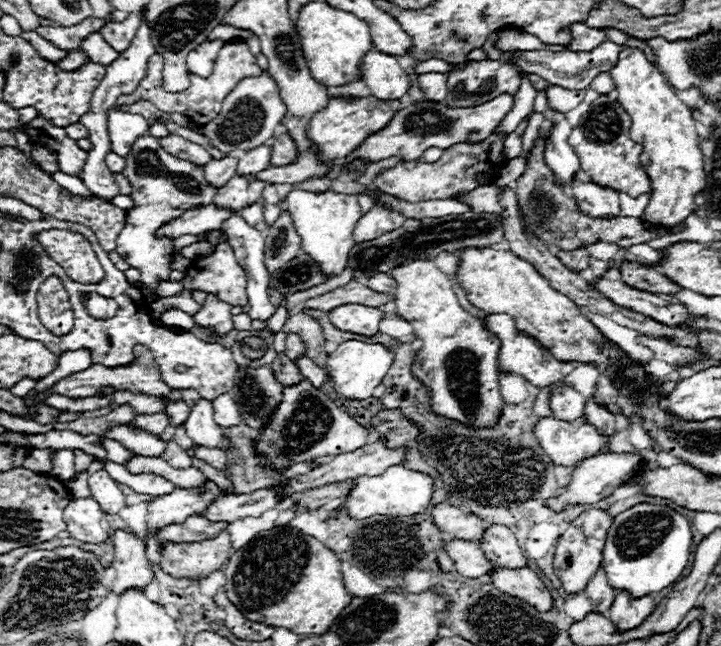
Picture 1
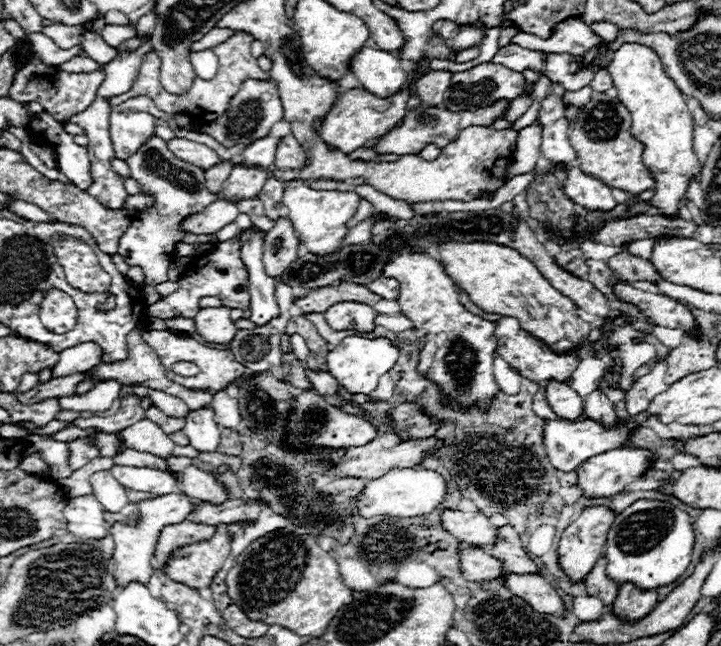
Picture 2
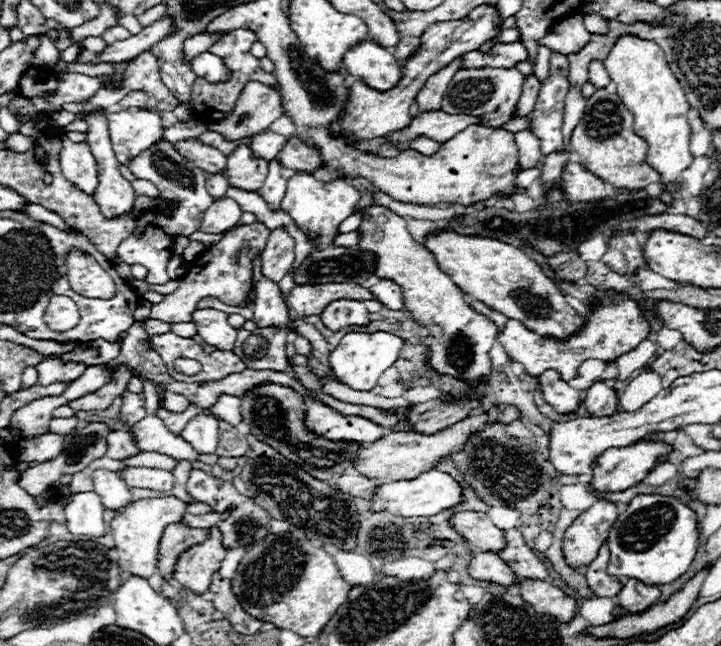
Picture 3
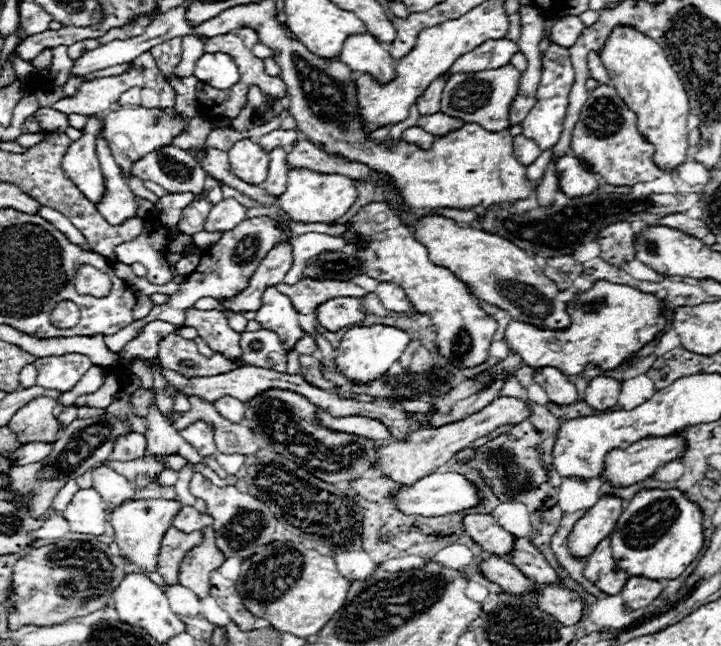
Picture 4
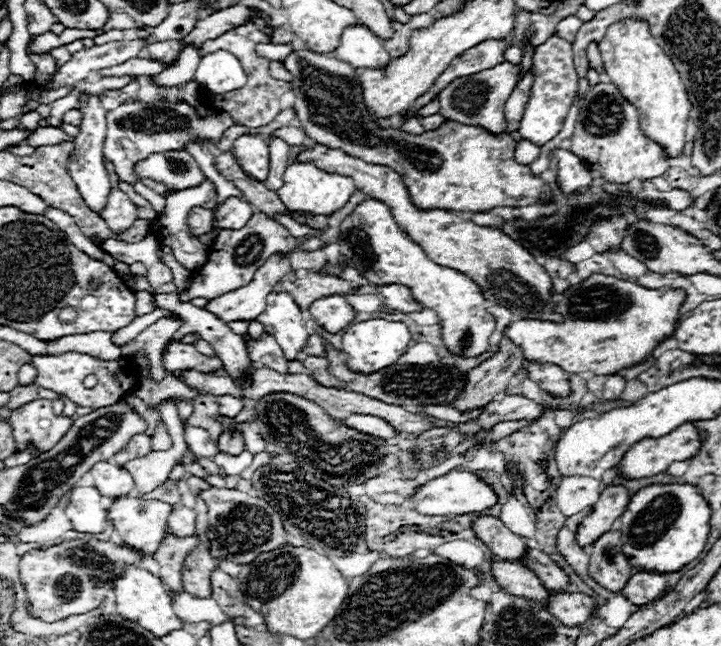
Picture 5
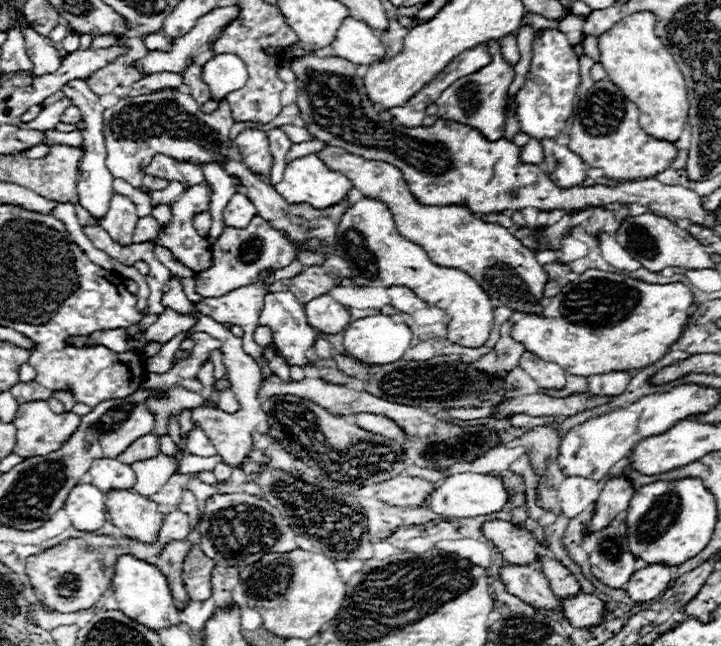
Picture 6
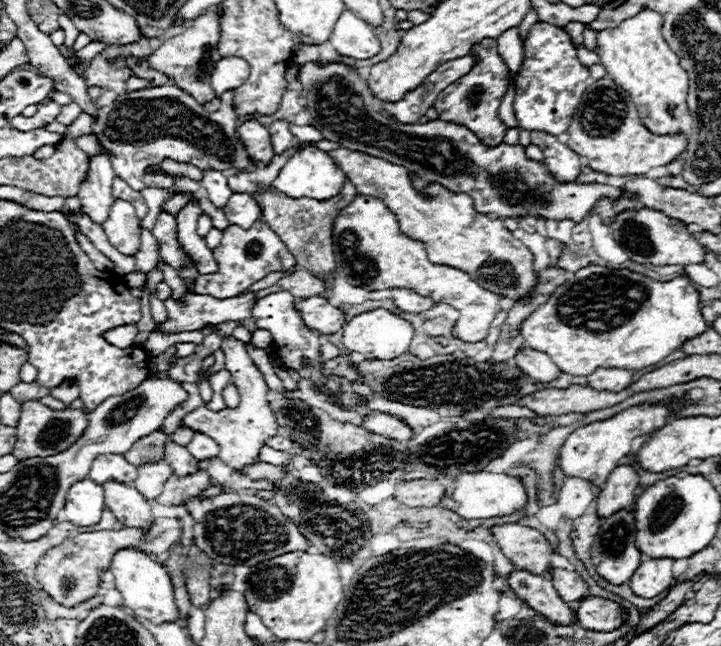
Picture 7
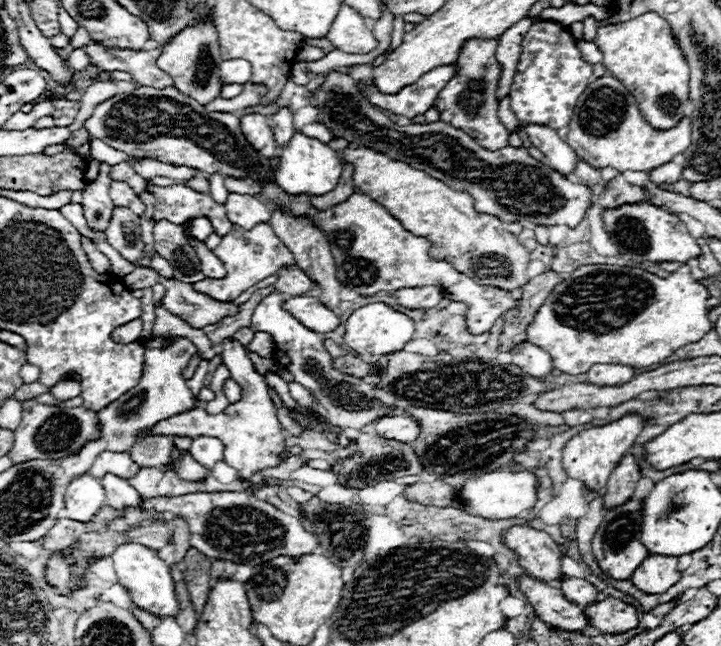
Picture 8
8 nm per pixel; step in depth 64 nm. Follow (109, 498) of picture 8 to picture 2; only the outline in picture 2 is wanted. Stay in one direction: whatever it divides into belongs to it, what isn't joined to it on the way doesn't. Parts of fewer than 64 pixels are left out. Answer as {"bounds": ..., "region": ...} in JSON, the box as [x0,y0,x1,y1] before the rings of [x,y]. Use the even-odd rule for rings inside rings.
{"bounds":[110,492,194,586],"region":[[[174,492],[174,494],[166,494],[166,496],[156,496],[156,498],[142,500],[136,504],[136,510],[140,512],[140,520],[136,524],[116,522],[110,528],[110,534],[114,536],[114,542],[116,542],[116,548],[114,548],[116,572],[114,572],[114,576],[120,586],[128,584],[130,580],[142,580],[142,584],[146,584],[150,580],[150,576],[154,574],[150,560],[154,556],[156,542],[158,542],[162,528],[168,524],[178,524],[178,522],[186,520],[186,516],[192,512],[192,508],[194,508],[194,504],[190,502],[190,498],[186,494]]]}

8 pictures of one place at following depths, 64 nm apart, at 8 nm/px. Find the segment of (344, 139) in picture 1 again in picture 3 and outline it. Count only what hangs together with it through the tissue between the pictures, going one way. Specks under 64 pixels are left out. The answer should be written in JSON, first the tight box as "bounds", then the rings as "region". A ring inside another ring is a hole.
{"bounds":[334,6,502,142],"region":[[[478,6],[474,8],[474,12],[470,12],[466,18],[462,20],[448,20],[442,24],[432,24],[426,28],[426,32],[422,34],[422,44],[420,48],[402,64],[402,78],[400,82],[386,92],[378,92],[370,86],[366,86],[364,80],[354,82],[354,86],[350,88],[350,98],[346,104],[346,114],[342,118],[342,122],[334,124],[334,130],[342,130],[346,132],[354,142],[358,140],[370,140],[376,136],[386,136],[392,130],[400,130],[410,122],[410,104],[414,102],[416,94],[420,92],[420,88],[426,84],[426,80],[436,74],[438,70],[442,70],[444,66],[448,66],[454,58],[464,56],[466,52],[478,50],[486,40],[496,38],[502,32],[500,26],[500,10],[496,6]]]}

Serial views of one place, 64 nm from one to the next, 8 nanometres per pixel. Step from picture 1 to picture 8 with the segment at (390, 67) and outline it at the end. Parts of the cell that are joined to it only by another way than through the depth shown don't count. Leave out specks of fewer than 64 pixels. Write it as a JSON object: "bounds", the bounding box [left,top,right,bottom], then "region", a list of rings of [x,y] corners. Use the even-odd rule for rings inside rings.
{"bounds":[328,4,378,54],"region":[[[342,4],[342,8],[338,10],[338,16],[334,18],[334,22],[330,26],[328,40],[338,50],[348,52],[348,54],[370,52],[378,44],[376,38],[372,36],[372,32],[364,26],[364,18],[346,4]]]}

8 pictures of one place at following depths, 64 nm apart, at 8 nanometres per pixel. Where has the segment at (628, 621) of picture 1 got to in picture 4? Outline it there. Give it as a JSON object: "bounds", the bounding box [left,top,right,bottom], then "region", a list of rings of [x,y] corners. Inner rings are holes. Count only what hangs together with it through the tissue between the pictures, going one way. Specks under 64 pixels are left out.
{"bounds":[620,576,664,610],"region":[[[632,576],[620,594],[632,610],[644,610],[660,596],[662,590],[664,590],[664,586],[660,580],[650,580],[644,576]]]}

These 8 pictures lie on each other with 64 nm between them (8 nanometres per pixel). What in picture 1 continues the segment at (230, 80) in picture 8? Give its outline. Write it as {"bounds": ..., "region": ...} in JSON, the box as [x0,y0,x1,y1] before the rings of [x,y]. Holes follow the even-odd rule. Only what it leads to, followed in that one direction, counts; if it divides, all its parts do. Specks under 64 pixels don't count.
{"bounds":[188,42,224,78],"region":[[[204,42],[200,44],[198,48],[194,48],[194,52],[190,52],[188,56],[188,68],[202,76],[202,78],[208,78],[214,70],[214,64],[216,64],[216,56],[218,56],[218,50],[224,46],[224,42]]]}

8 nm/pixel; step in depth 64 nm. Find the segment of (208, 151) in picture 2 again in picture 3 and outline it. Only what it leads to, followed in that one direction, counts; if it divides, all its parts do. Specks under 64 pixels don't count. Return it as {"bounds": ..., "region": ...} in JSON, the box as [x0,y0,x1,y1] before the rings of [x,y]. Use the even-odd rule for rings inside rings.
{"bounds":[174,140,226,174],"region":[[[186,140],[186,142],[178,142],[174,144],[174,148],[186,156],[188,160],[192,160],[194,164],[198,164],[198,168],[202,168],[208,174],[226,174],[226,156],[206,144],[200,144],[196,140]]]}

